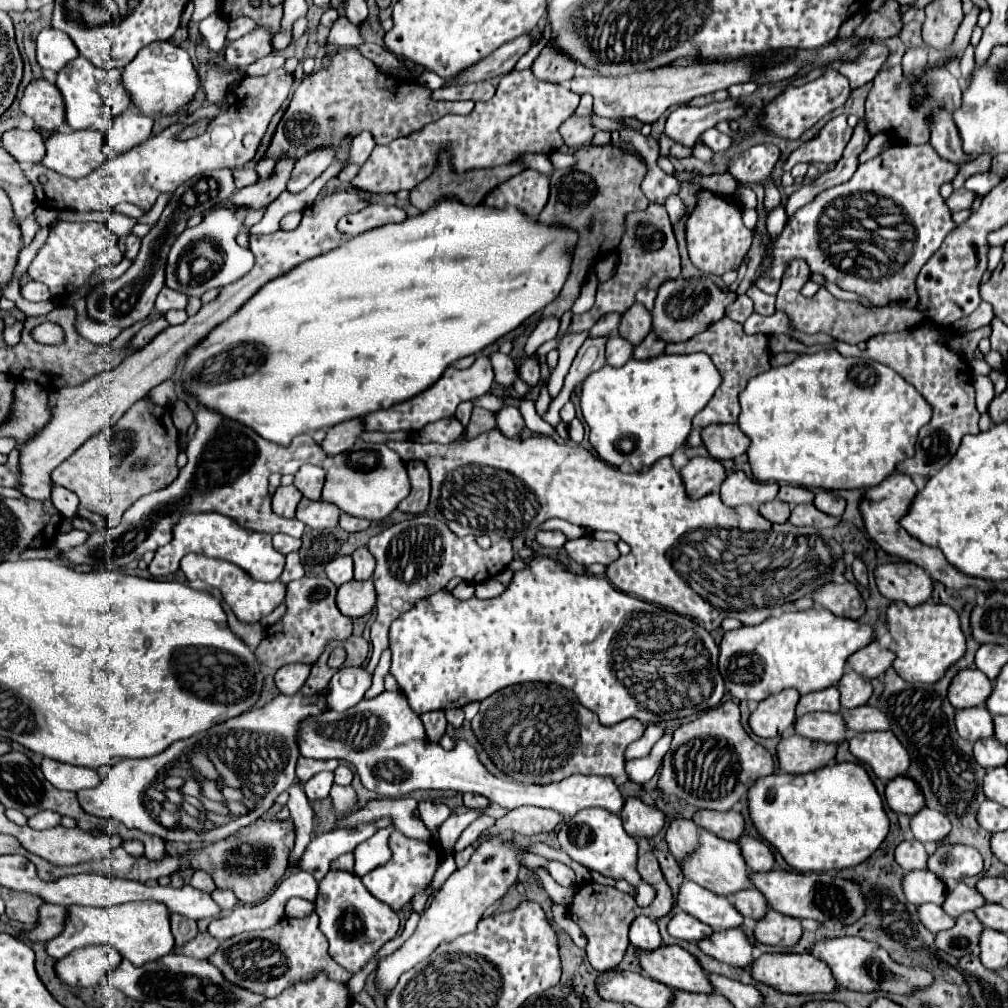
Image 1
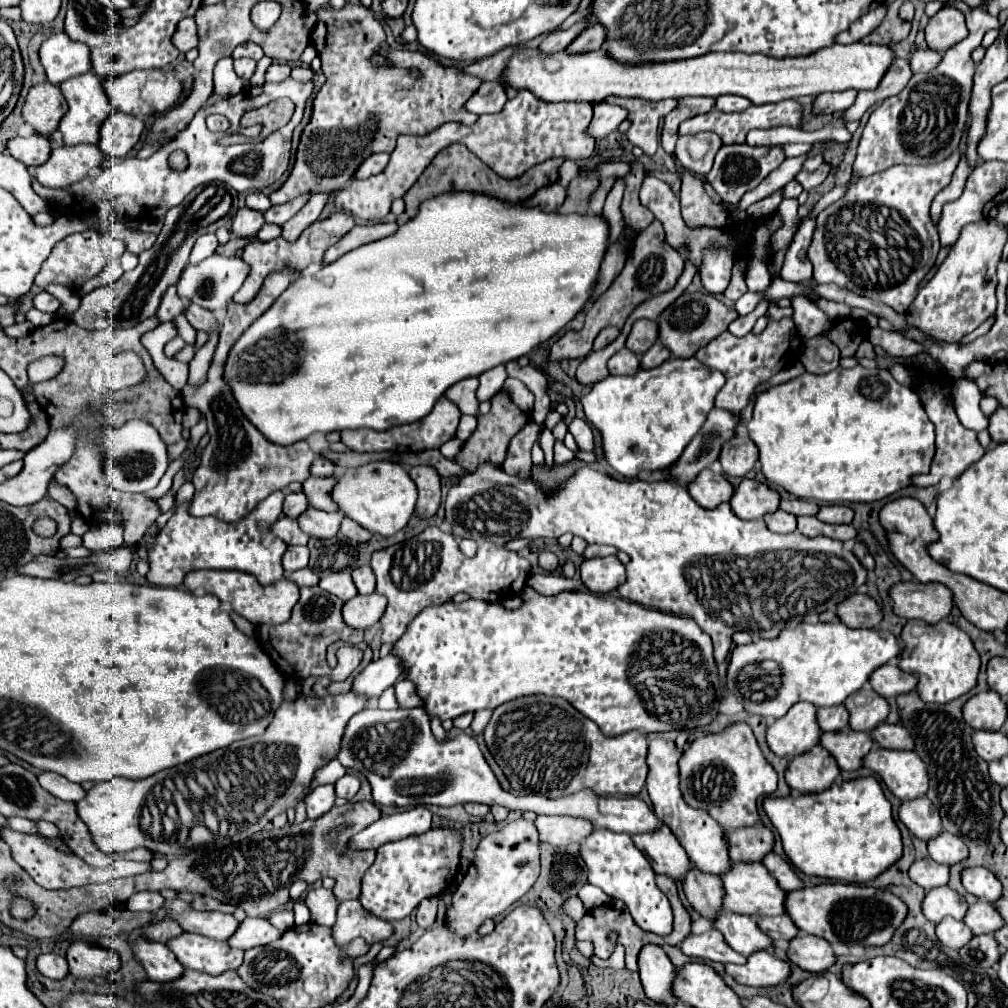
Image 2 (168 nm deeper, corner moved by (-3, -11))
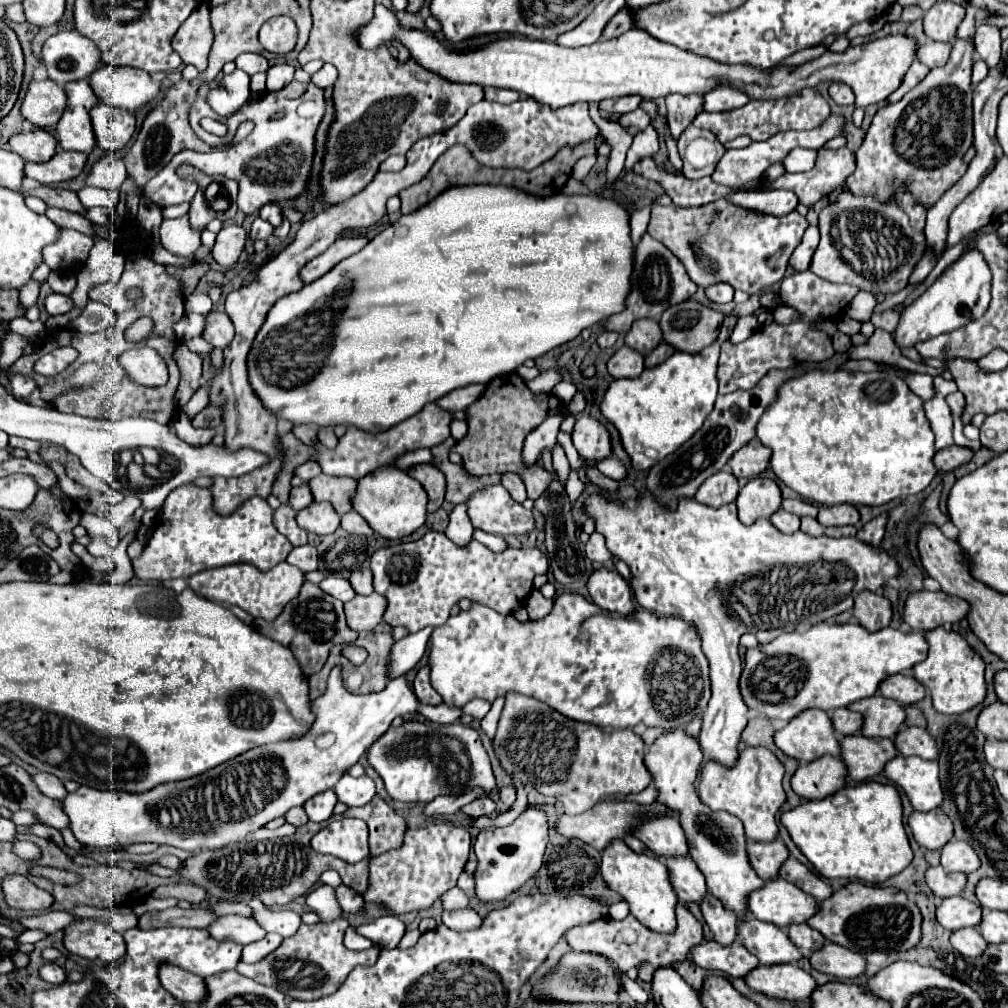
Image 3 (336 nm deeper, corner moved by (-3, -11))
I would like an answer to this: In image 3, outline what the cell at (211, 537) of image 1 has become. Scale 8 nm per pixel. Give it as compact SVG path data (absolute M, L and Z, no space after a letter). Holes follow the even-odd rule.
M194 484L180 486L168 494L164 502L164 514L152 530L152 538L144 546L140 558L132 560L136 578L144 582L164 582L174 578L188 578L196 572L218 568L226 564L252 564L262 572L268 572L276 564L284 562L288 552L294 548L284 538L274 522L274 510L264 498L246 500L234 514L218 516L212 510L212 494L208 488Z

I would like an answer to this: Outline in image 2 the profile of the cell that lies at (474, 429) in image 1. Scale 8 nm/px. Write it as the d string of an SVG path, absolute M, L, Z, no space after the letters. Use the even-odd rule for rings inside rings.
M500 390L492 400L490 400L492 408L486 416L480 416L478 418L478 428L474 430L474 434L464 442L462 450L458 452L456 456L456 462L466 468L468 472L474 472L480 464L484 462L492 462L494 466L502 466L504 458L506 458L506 450L508 450L508 442L512 440L512 436L516 436L526 424L528 424L528 418L532 418L530 412L524 412L520 410L508 396L506 390Z

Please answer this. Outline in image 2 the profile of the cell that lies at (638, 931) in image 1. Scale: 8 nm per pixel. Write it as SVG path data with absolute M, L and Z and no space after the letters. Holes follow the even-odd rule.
M644 946L638 958L638 966L644 992L652 1002L666 1006L680 1002L672 992L672 984L678 972L660 946Z

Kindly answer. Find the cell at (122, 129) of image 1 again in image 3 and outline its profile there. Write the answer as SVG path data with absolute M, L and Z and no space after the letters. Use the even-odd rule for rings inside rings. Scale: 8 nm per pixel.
M98 102L90 112L96 142L106 152L122 150L136 130L136 118L128 110L120 110L108 104Z

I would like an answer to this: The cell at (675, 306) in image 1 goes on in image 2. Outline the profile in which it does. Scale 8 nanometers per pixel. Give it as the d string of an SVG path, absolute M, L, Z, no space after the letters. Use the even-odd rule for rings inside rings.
M696 292L696 294L682 294L674 304L670 304L658 318L660 326L660 342L668 346L668 350L676 358L690 358L696 354L696 350L716 336L720 336L724 330L728 330L728 324L736 320L738 314L734 308L724 306L720 300L716 300L708 292Z

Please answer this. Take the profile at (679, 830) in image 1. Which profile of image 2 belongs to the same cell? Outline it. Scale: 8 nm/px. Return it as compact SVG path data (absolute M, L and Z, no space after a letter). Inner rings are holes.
M696 868L688 872L688 878L682 882L684 894L690 902L690 906L706 920L714 920L722 912L722 900L724 900L724 886L718 876L704 874Z

